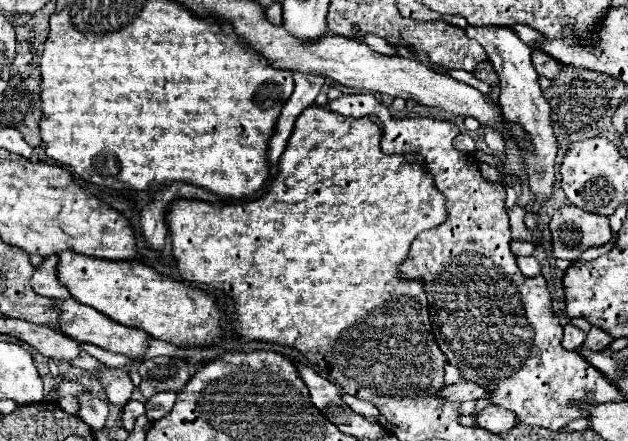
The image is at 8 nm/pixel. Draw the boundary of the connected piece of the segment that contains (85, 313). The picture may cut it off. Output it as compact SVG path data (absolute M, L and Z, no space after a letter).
M55 300L57 308L61 308L61 326L59 330L65 332L67 336L71 336L77 342L89 342L95 346L101 346L109 352L117 352L117 354L125 354L133 360L143 360L147 348L149 348L149 340L153 340L147 332L137 330L137 328L125 328L119 322L113 322L111 318L107 318L105 314L97 312L95 308L83 306L77 300Z

